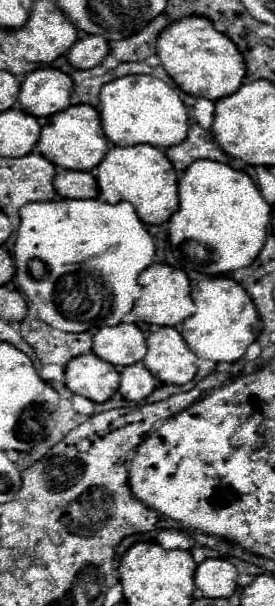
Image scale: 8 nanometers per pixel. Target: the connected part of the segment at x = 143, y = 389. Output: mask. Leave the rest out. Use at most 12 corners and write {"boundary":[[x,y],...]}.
{"boundary":[[142,362],[120,374],[120,392],[128,400],[152,394],[156,378]]}

